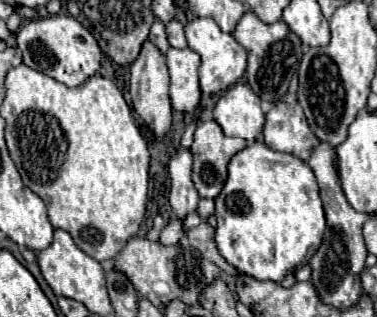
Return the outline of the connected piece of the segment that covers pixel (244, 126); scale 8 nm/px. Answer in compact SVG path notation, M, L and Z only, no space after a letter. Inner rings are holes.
M237 83L225 91L213 109L213 119L227 137L241 137L249 143L263 133L265 125L261 99L247 83Z

